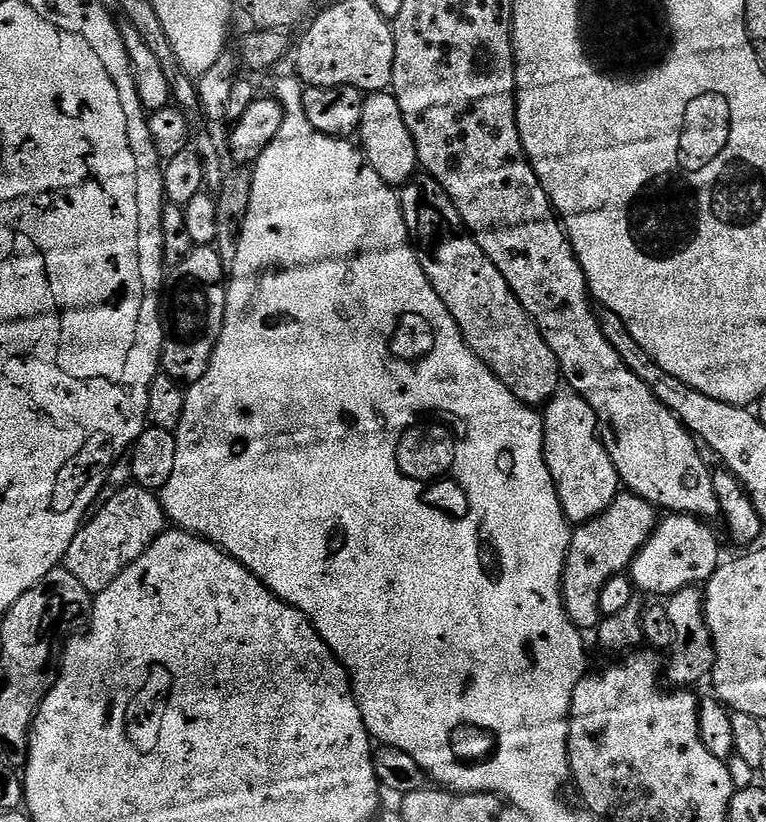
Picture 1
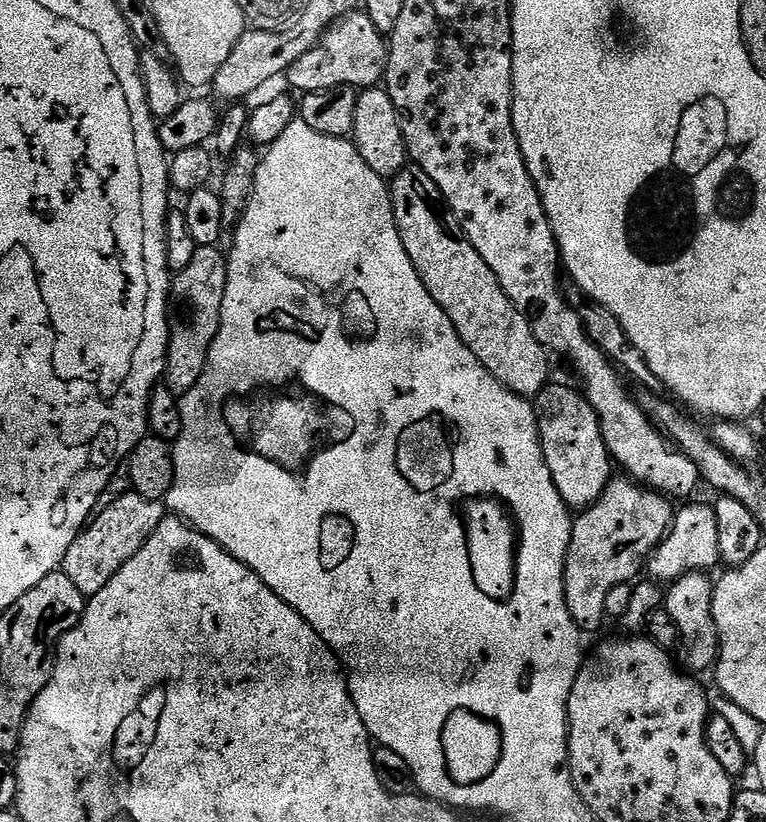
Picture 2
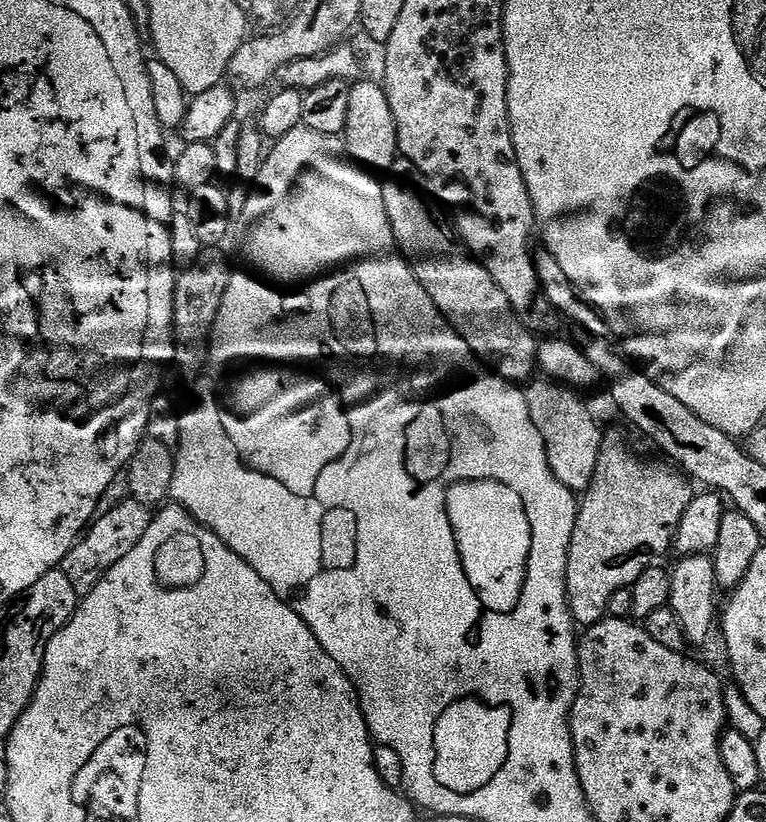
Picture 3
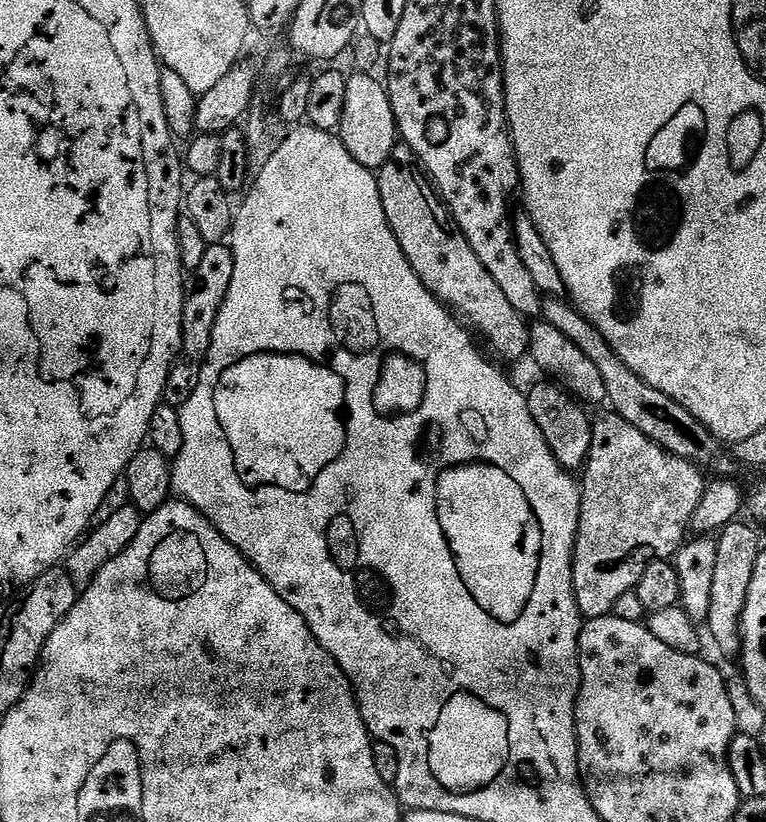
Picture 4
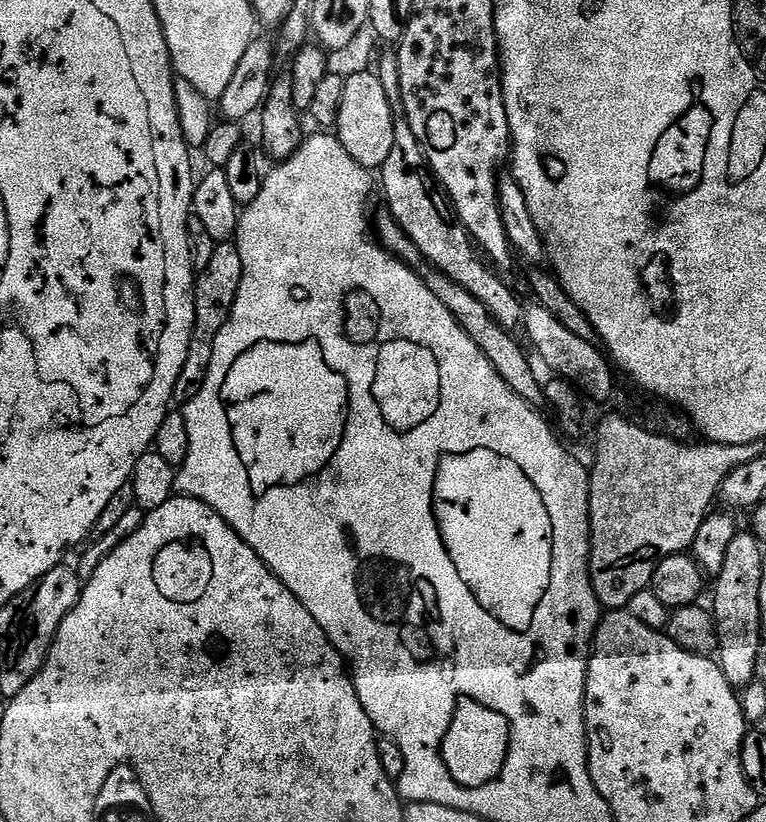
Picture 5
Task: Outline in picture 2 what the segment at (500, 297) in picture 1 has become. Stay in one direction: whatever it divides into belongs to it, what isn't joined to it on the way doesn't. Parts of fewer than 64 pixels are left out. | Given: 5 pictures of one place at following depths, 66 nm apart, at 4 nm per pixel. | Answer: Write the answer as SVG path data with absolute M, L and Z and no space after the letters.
M415 166L405 167L391 181L390 191L402 246L406 246L406 254L410 254L414 270L418 270L426 290L430 290L430 298L434 298L434 302L438 302L438 306L446 310L450 322L454 322L458 338L462 338L462 342L472 351L474 358L478 358L478 362L482 362L482 366L486 366L486 370L490 370L490 374L495 380L502 382L502 386L506 386L518 396L536 397L550 383L549 353L538 342L538 338L534 338L534 330L530 330L528 319L518 311L514 302L510 302L510 298L506 298L494 270L490 270L490 266L482 262L478 250L474 250L471 242L464 239L464 233L460 231L455 216L450 214L448 205L442 202L440 192L430 174Z

